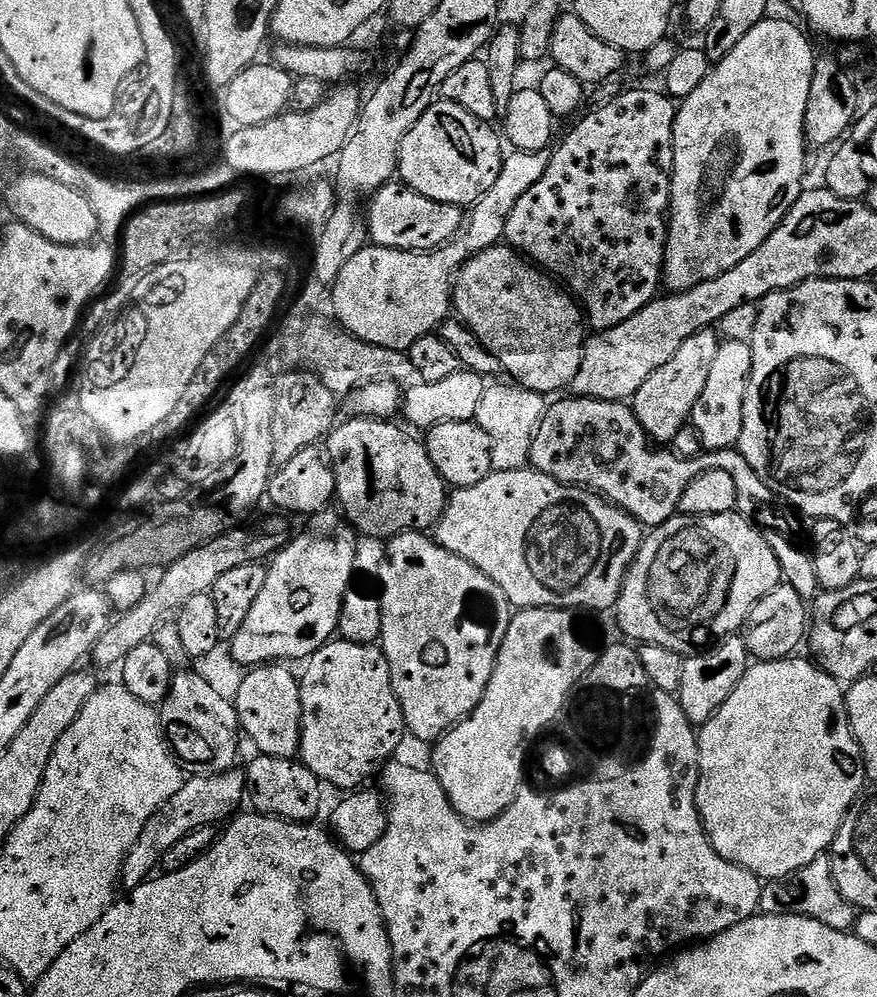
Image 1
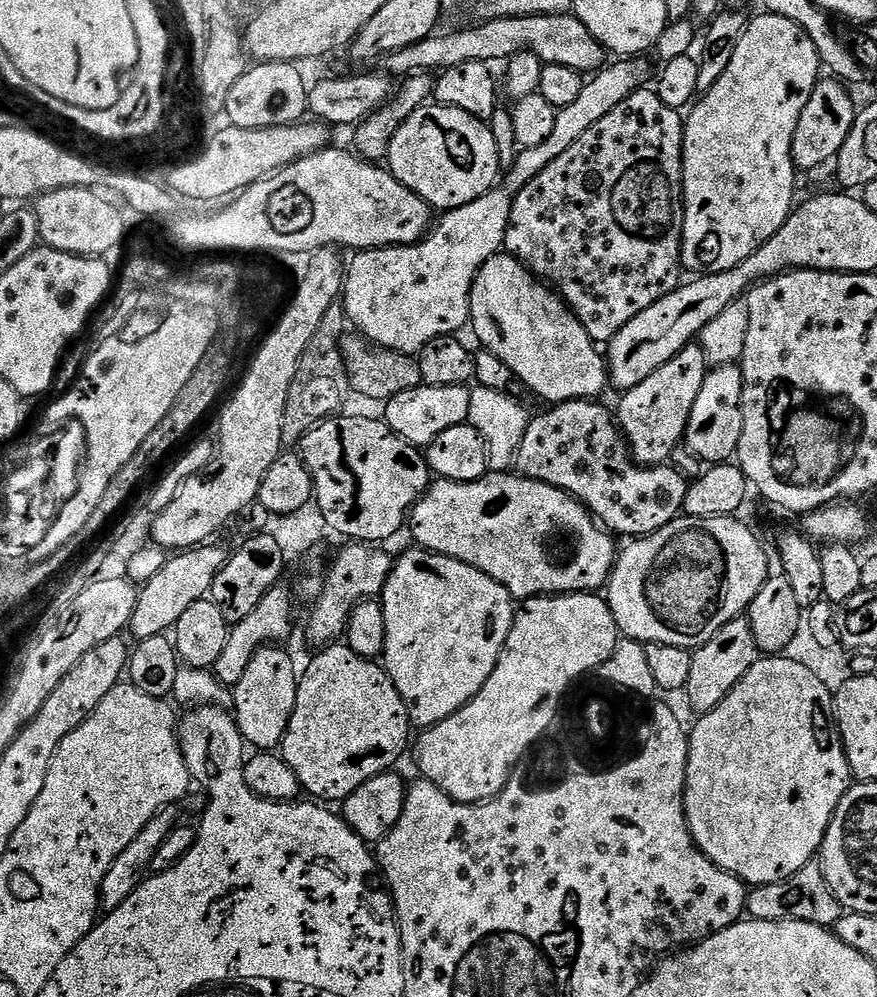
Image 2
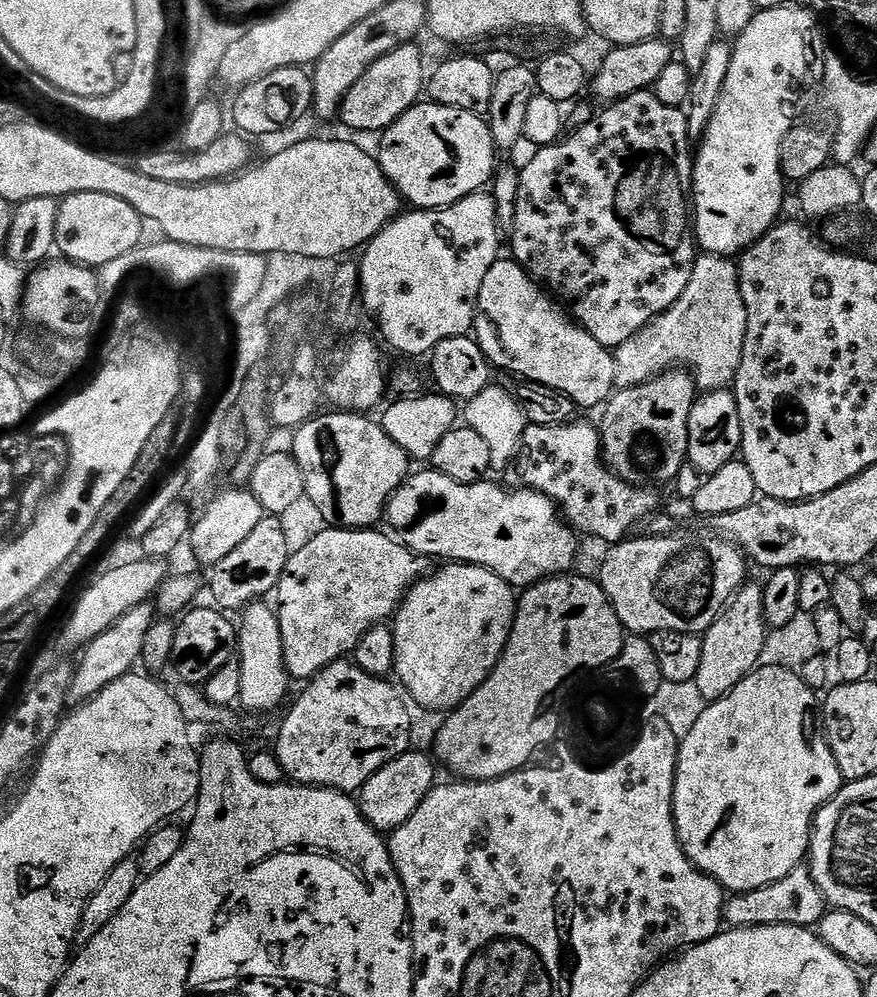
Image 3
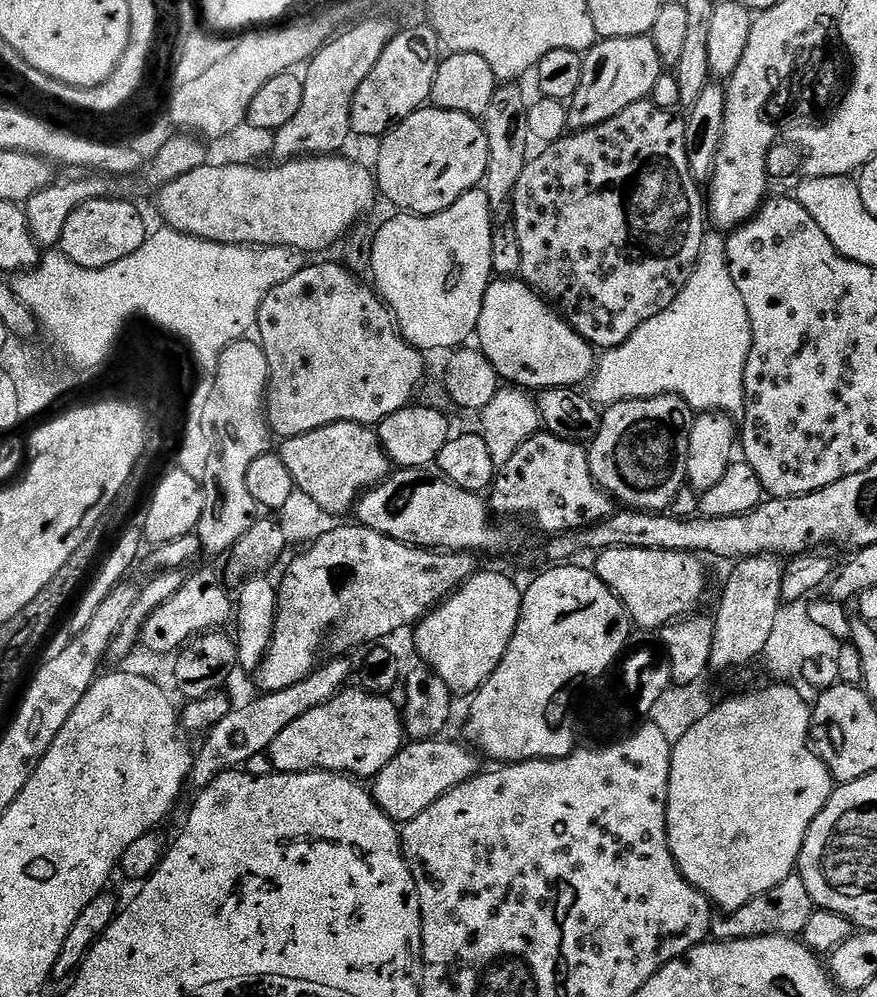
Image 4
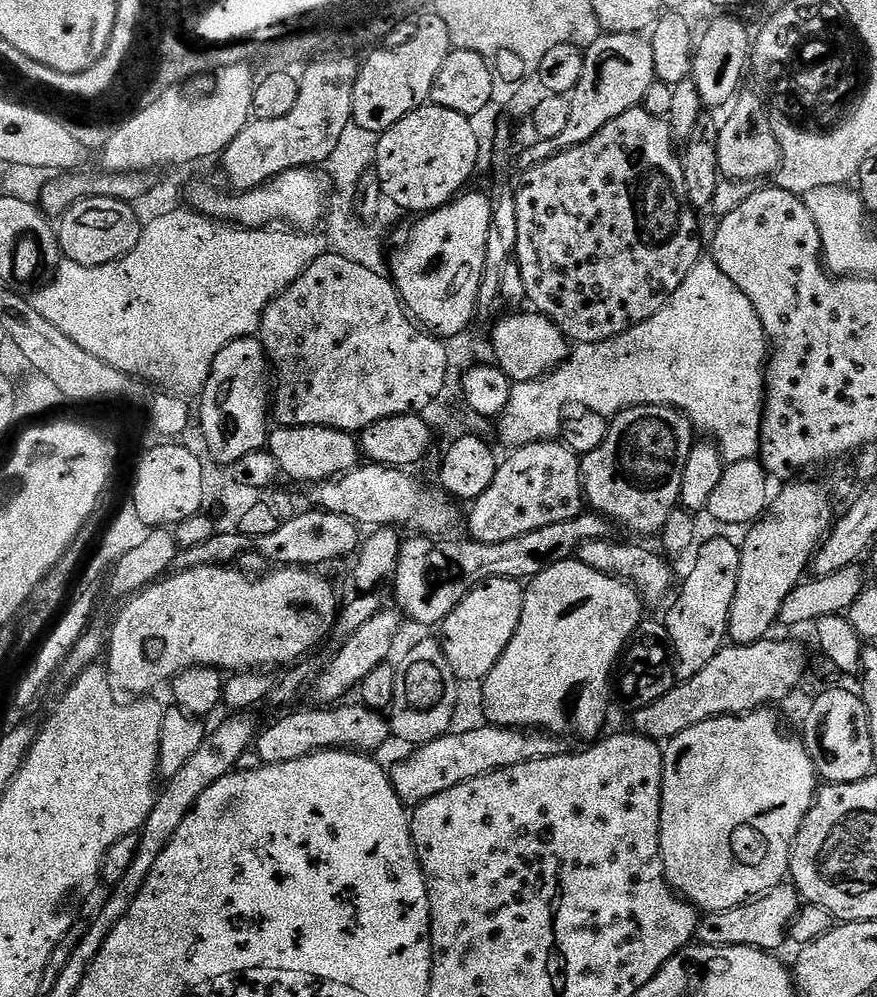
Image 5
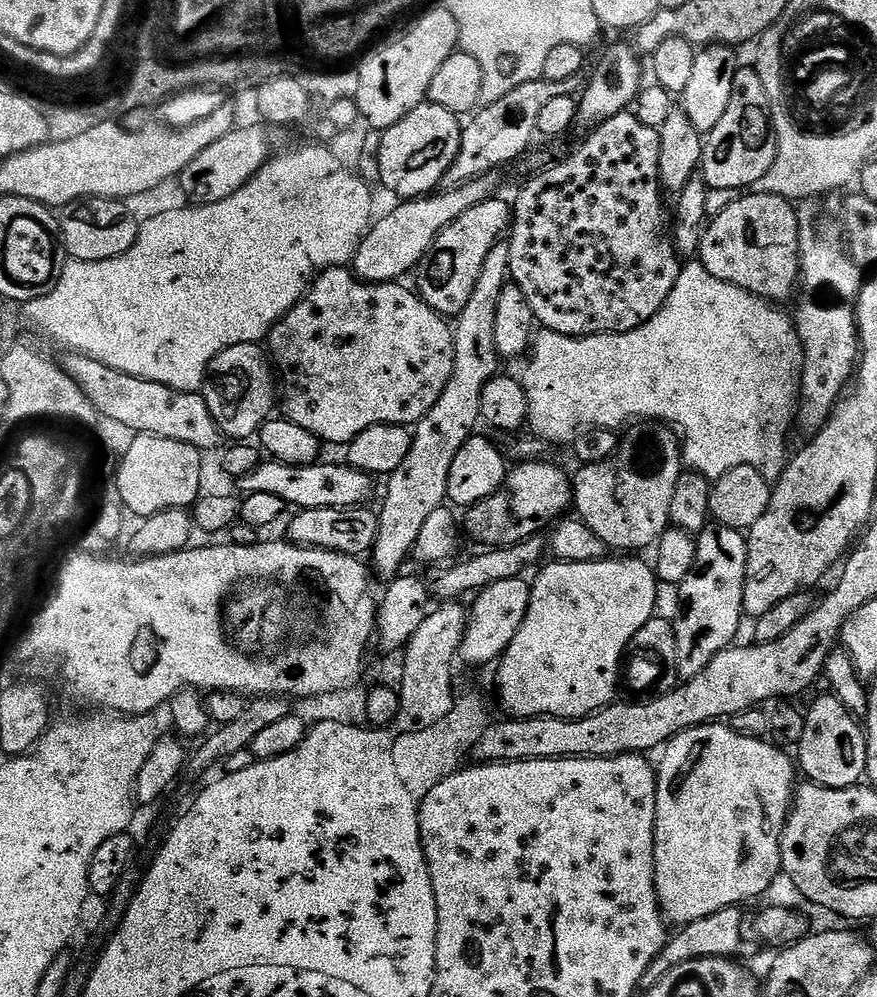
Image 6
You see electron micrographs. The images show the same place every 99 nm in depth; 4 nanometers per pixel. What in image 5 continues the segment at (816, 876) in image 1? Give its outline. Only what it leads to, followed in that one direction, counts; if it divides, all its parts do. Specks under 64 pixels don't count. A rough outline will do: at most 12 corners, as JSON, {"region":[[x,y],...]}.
{"region":[[785,882],[701,915],[699,943],[775,953],[802,897]]}

